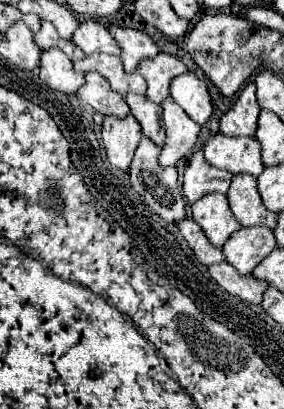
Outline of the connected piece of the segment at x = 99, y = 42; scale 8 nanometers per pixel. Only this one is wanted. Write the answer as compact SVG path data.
M83 20L79 28L75 30L73 42L89 56L89 54L113 54L121 56L121 48L115 42L115 38L109 34L109 30L95 22L95 20Z

